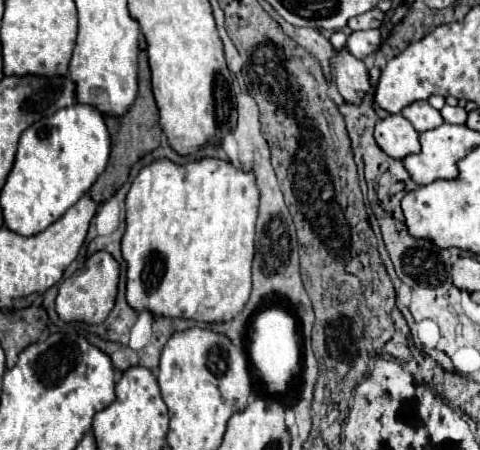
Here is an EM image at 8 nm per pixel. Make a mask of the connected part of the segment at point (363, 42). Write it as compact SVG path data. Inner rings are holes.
M368 29L368 31L352 31L348 35L348 51L358 57L364 59L366 55L374 53L382 43L382 31L380 29Z

